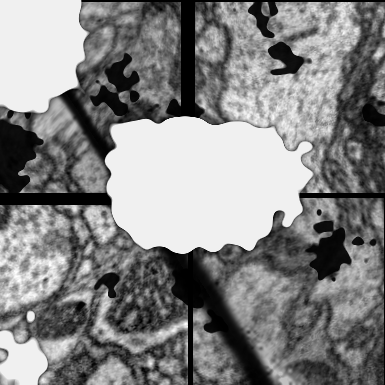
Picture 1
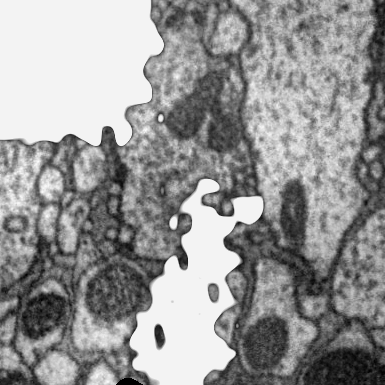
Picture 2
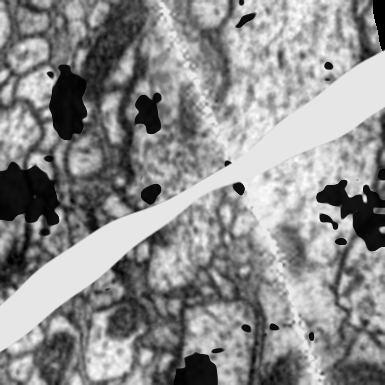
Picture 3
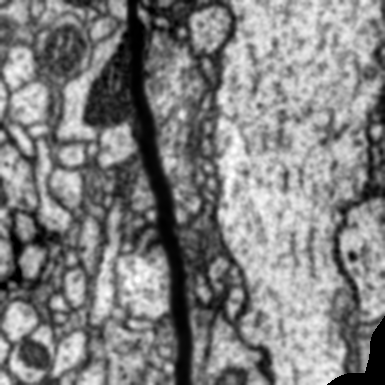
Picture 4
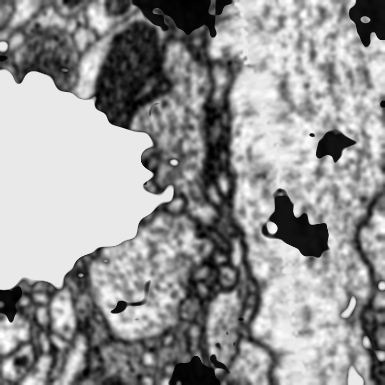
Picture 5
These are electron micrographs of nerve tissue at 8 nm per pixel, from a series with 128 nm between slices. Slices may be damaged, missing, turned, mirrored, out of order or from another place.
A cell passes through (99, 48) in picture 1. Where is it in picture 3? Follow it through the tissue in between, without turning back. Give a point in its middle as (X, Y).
(116, 128)

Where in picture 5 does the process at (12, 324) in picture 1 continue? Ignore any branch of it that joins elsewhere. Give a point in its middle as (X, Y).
(14, 329)

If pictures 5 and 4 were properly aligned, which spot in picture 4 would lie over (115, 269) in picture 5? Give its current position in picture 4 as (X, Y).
(138, 255)

